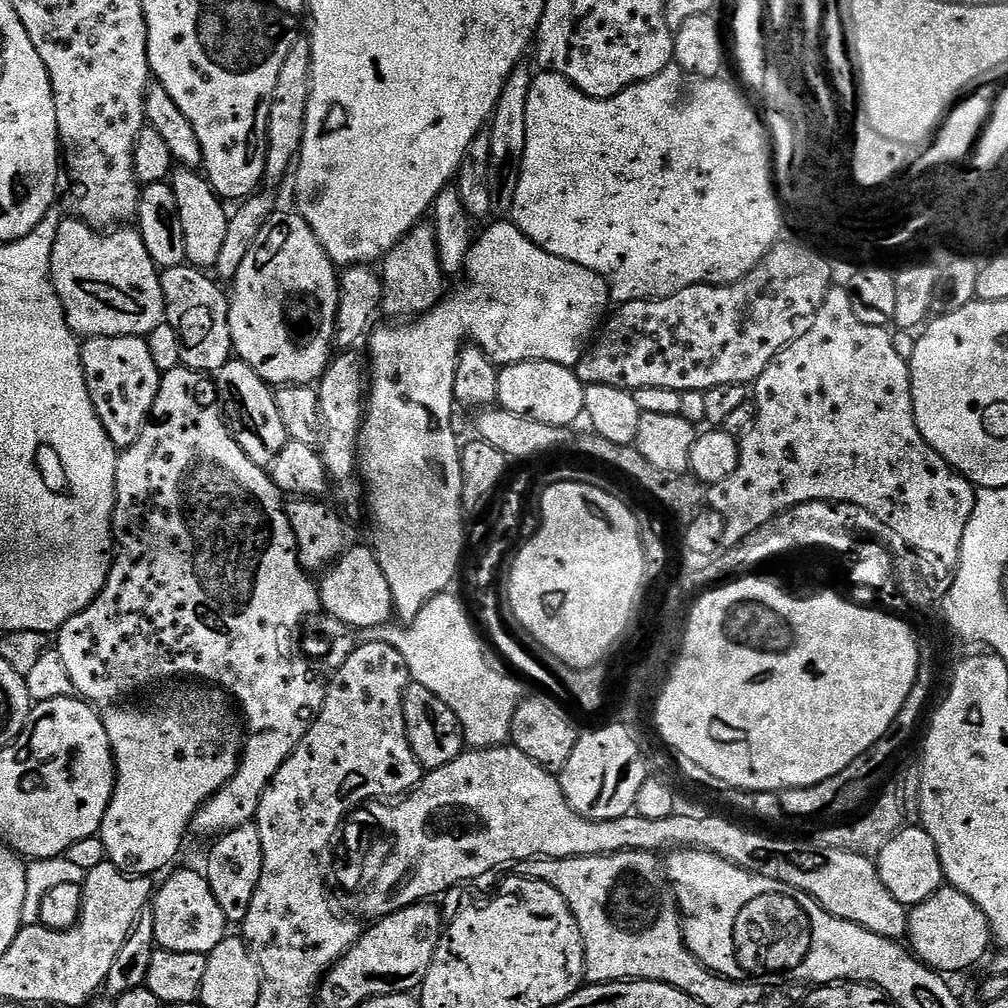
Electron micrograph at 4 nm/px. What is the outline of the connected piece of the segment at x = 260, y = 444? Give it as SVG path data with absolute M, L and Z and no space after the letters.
M239 358L228 360L226 366L215 373L214 383L229 432L257 466L267 469L289 442L286 426L282 426L282 414L278 414L273 389L247 362Z

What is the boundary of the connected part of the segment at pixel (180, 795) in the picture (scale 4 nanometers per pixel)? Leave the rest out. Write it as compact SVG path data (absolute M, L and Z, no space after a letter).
M215 686L196 687L200 688L180 688L165 704L145 712L120 708L124 706L103 709L104 729L112 747L112 762L116 765L116 785L98 837L105 847L107 863L129 876L151 877L152 872L162 871L179 854L196 811L230 782L240 765L242 720L233 701L227 692Z

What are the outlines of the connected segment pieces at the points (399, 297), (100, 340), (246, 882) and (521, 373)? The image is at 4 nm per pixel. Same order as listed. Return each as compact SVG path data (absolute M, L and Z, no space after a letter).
M421 222L412 227L410 231L405 234L403 238L398 242L398 246L394 246L384 257L382 261L382 279L384 282L384 293L380 299L380 307L382 309L383 315L388 315L388 318L415 318L418 316L423 316L424 313L431 310L436 304L444 298L446 294L446 287L444 288L444 283L446 283L446 277L442 266L440 265L440 259L438 258L438 242L436 241L436 231L434 226L430 222Z
M93 336L83 341L80 349L90 402L106 426L106 434L117 449L129 448L140 437L148 423L160 389L160 372L150 356L147 339L139 336Z
M255 823L243 824L224 833L208 852L208 885L222 906L222 914L229 925L243 925L246 914L250 914L250 902L254 902L254 890L258 890L258 878L262 878L262 834L258 834Z
M527 360L521 364L506 364L500 368L496 398L499 407L514 414L522 414L534 422L568 428L576 419L584 416L585 387L571 368L554 362Z

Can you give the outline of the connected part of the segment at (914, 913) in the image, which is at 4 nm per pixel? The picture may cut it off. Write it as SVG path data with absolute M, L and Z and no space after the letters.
M951 886L938 889L930 898L926 898L926 902L911 905L906 940L920 963L941 974L964 972L974 967L984 955L989 955L988 944L993 943L986 914L982 914L982 910L978 910L978 906L974 906L966 894Z

